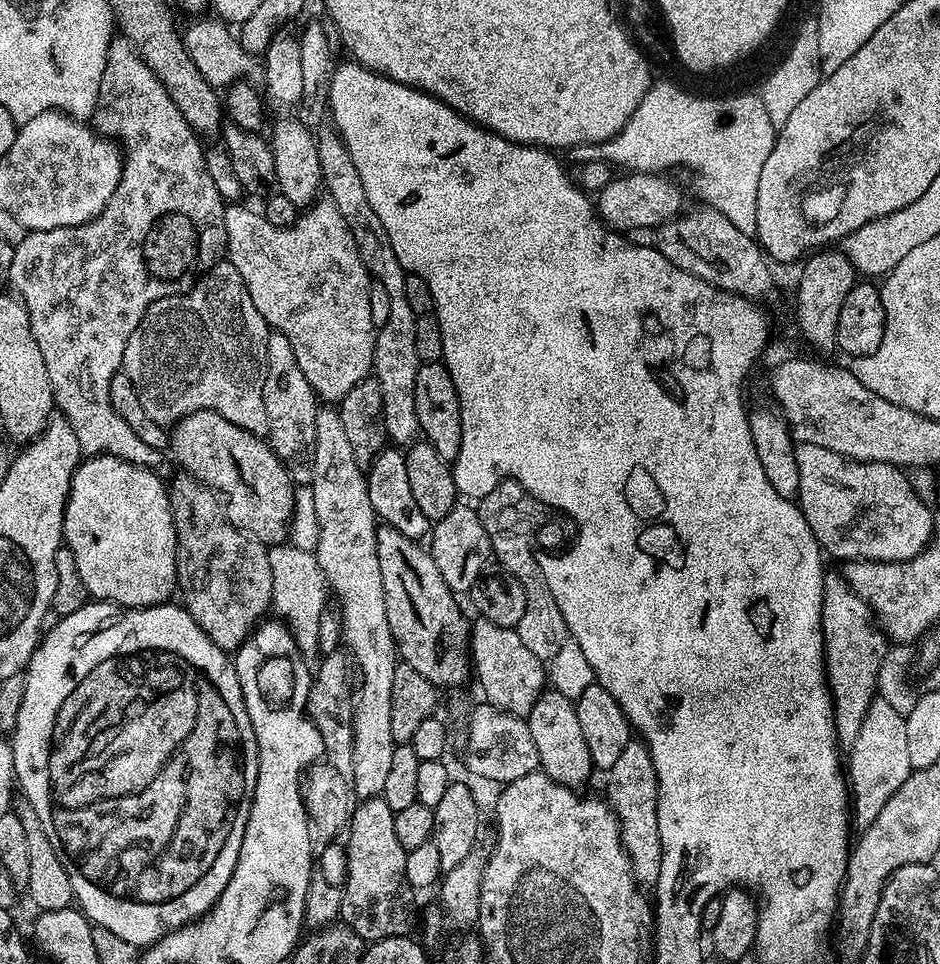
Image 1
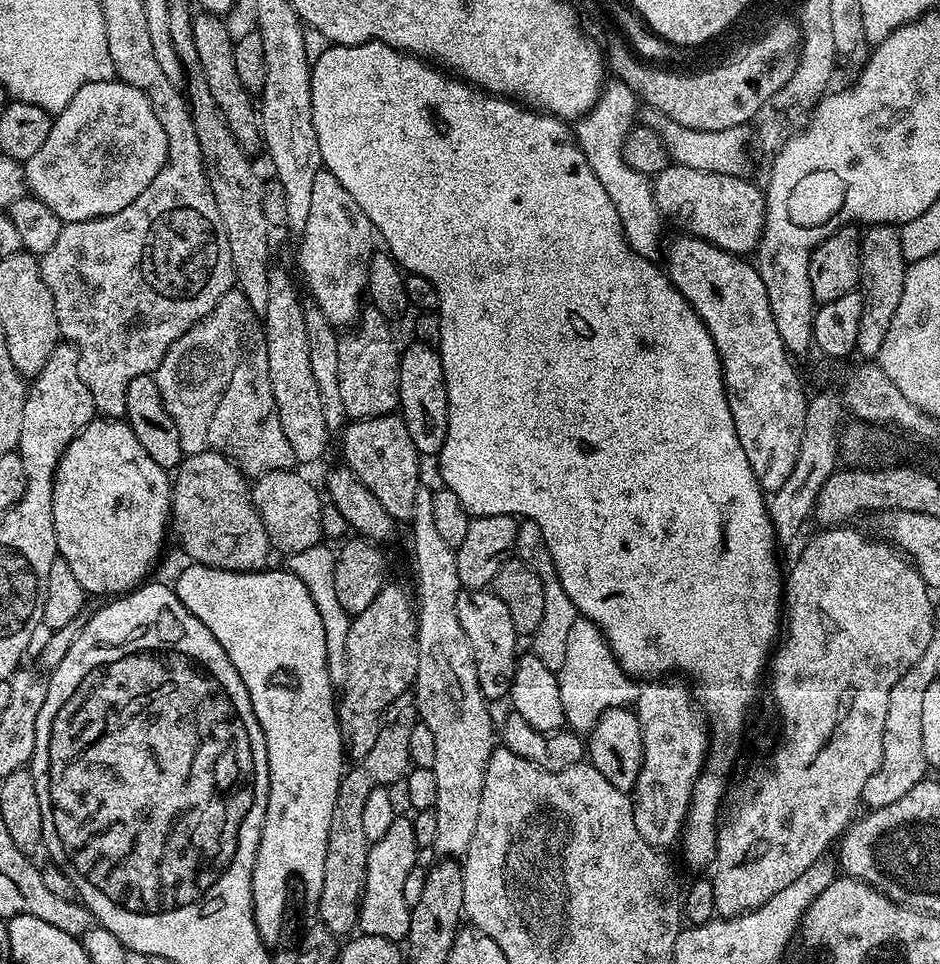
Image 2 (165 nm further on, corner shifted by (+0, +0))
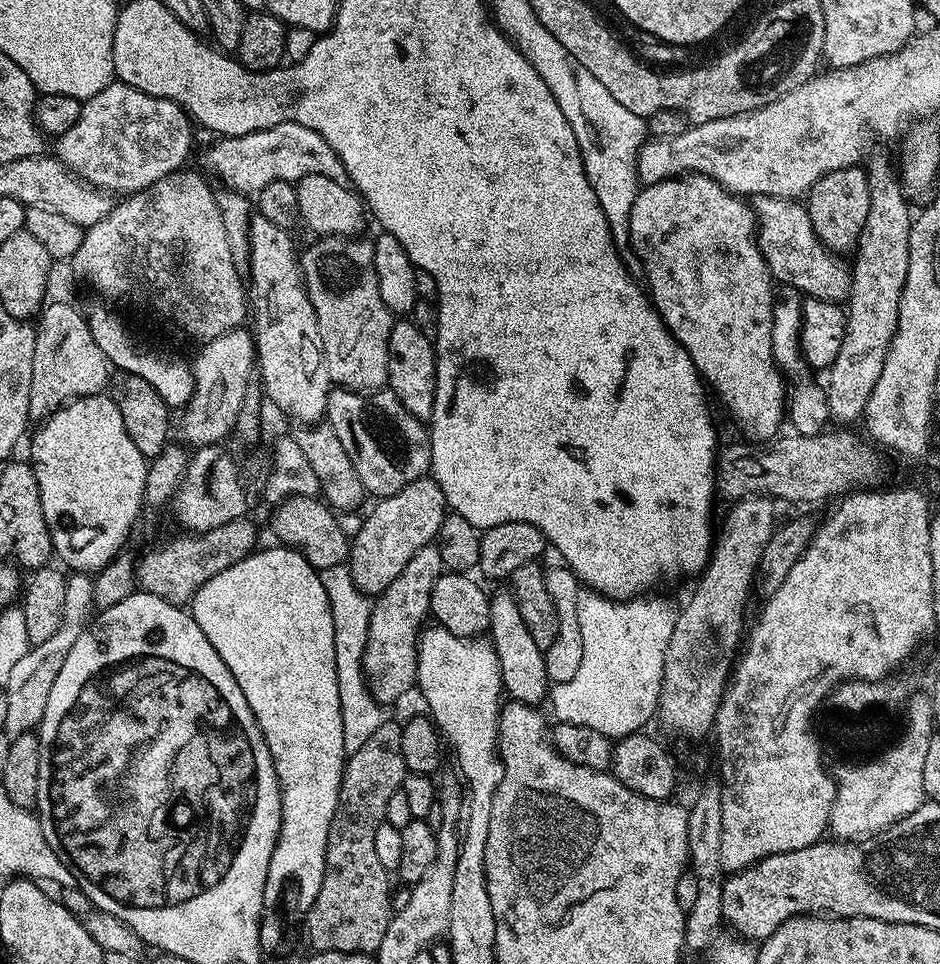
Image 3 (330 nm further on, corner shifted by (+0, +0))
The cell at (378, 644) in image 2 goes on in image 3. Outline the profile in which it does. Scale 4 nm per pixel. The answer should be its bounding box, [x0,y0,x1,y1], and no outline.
[364,543,445,706]

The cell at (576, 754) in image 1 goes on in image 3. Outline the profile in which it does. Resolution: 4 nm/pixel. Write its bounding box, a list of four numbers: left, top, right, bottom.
[490,590,550,706]

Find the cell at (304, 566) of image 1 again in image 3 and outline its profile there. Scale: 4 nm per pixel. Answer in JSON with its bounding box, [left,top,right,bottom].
[320,563,386,754]

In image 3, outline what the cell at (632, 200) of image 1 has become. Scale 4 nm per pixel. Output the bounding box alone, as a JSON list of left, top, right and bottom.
[754,196,853,302]

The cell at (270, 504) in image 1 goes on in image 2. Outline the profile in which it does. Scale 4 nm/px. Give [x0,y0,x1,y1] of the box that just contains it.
[250,470,322,554]

